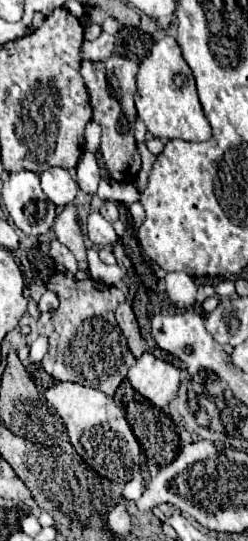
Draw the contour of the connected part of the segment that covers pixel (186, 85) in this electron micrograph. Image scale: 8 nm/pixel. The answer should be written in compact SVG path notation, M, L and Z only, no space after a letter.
M166 35L158 43L152 45L148 57L140 63L136 75L137 92L135 106L138 117L144 121L146 129L162 139L184 139L184 141L208 141L212 135L210 123L202 113L202 105L198 101L194 75L186 61L182 59L182 51L174 37Z

